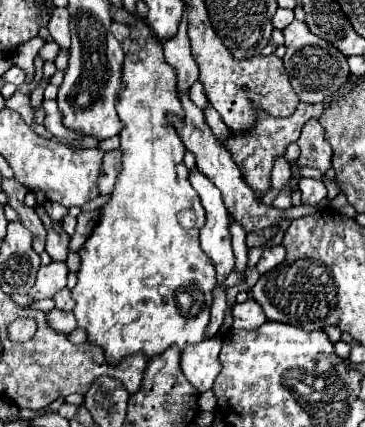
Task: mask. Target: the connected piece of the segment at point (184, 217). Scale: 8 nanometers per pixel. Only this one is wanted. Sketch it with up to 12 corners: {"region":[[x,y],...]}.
{"region":[[122,42],[122,172],[72,312],[112,366],[202,342],[214,264],[176,72]]}

